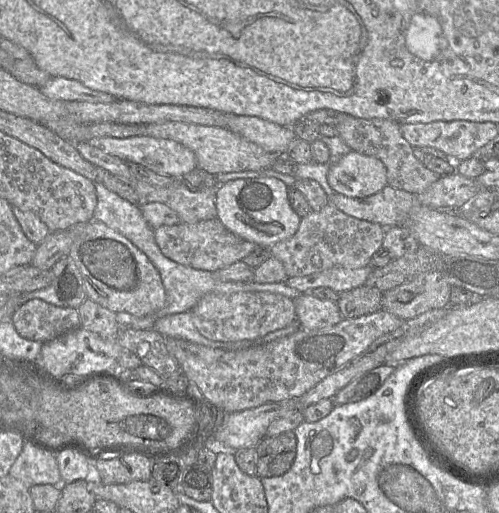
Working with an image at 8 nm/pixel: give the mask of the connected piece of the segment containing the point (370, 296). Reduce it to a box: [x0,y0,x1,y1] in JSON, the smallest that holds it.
[337,285,383,319]

